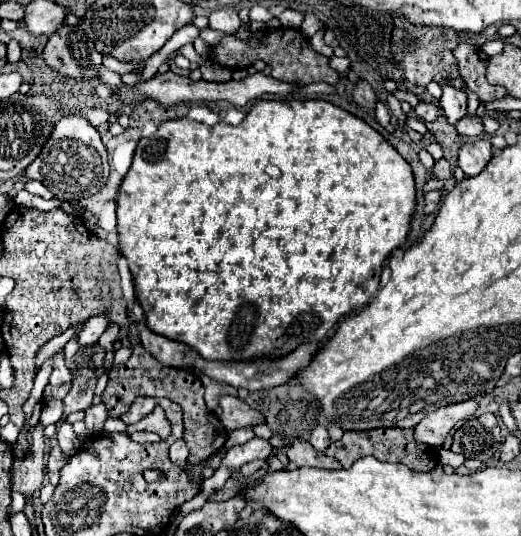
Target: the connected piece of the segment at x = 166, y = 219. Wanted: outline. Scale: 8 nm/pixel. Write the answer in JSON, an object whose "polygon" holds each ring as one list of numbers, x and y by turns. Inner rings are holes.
{"polygon":[[257,100,245,120,239,124,239,126,229,126,225,122,217,122,215,126,205,126,205,124,199,124,199,122,193,122,193,120,187,120,187,118,179,118,179,120,167,120,159,126,159,130,151,136,151,138,141,138,139,140,139,146,137,146,137,152,133,156,133,164,127,172,127,176,123,178,121,182,121,190,119,190,119,198,117,198,117,232,119,232,119,250,121,254,129,260,129,270,133,274,133,280,135,280,135,294,137,294,137,300,141,302,143,310,145,310,145,320,147,320,147,326,161,334,161,336,167,336,171,340,177,340,177,342,183,342,191,348,195,348,205,360,225,360,225,362,235,362,235,360,251,360,255,356,273,356,273,358,279,358,287,352,291,352,293,348,297,348,299,344,303,342,321,342,327,332,337,324,337,320,365,304,369,304,375,296,375,292,379,290,379,278,381,278,381,268,383,268,383,260,399,246,403,246,407,242,407,234,411,230,411,220,413,220,413,214,415,214,415,208,417,208,417,194,415,194,415,176,413,176,413,170,409,166,409,162,377,132,373,130,365,120,345,112,343,108,331,104,331,102,325,102,325,100,281,100,281,102,275,102,275,100]]}

